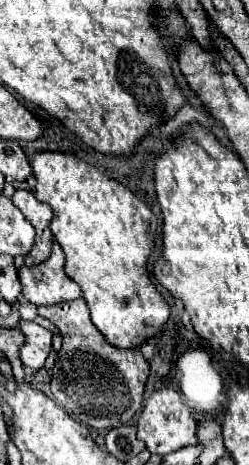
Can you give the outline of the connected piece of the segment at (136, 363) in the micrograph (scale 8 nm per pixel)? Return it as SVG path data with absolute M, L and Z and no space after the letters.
M83 298L53 306L39 306L39 314L61 330L63 346L51 378L51 392L75 420L93 428L115 428L137 418L143 406L143 390L149 376L149 362L141 350L113 350L101 332L91 324Z

